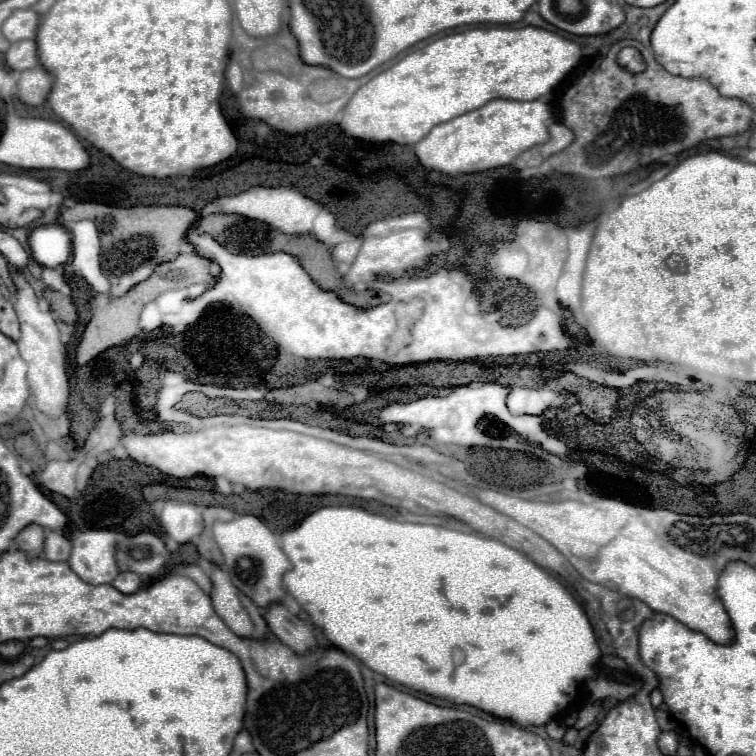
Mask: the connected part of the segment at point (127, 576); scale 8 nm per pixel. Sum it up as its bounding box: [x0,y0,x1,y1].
[112,571,142,595]

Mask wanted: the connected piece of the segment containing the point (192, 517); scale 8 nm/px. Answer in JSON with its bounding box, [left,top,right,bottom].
[160,501,204,543]

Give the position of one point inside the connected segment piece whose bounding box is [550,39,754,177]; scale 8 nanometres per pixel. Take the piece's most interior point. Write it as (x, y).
(667, 113)

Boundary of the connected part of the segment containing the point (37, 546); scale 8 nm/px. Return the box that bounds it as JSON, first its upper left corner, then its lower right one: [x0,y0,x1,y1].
[16,523,46,557]

